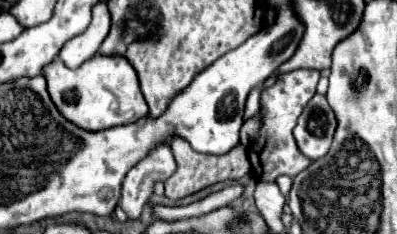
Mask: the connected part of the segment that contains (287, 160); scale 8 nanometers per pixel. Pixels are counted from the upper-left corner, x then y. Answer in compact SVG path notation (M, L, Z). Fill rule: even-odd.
M296 69L290 73L280 73L272 87L262 89L262 93L260 93L262 127L260 127L258 139L248 147L252 177L256 177L258 181L276 181L280 175L296 177L300 171L304 171L310 165L310 159L306 159L300 153L292 131L296 127L296 121L298 121L302 109L314 97L318 79L320 79L320 73L314 69Z

